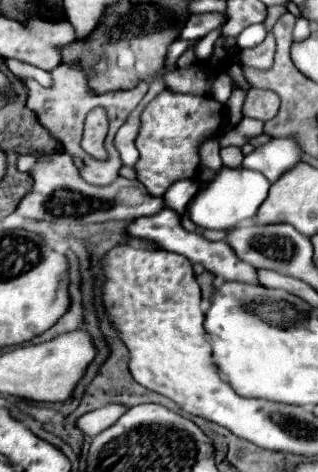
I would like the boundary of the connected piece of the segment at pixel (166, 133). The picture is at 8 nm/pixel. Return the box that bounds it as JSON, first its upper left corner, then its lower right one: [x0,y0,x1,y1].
[136,90,226,196]

